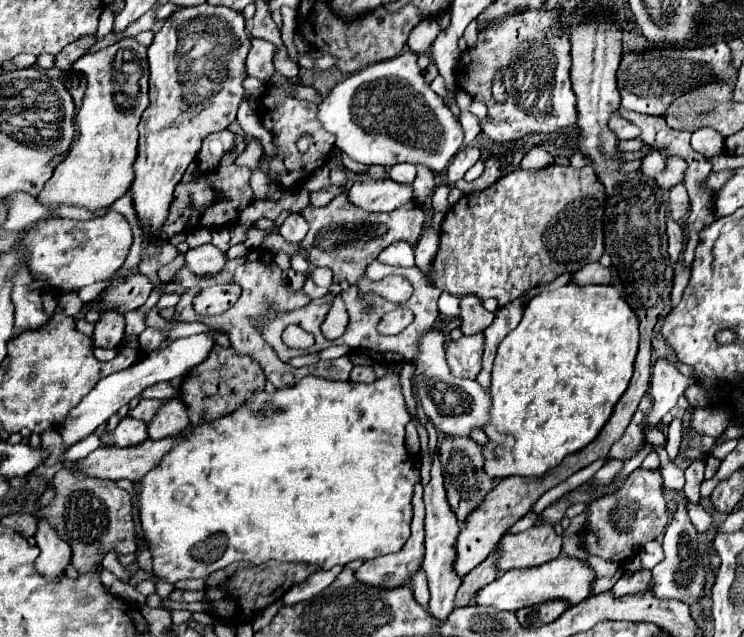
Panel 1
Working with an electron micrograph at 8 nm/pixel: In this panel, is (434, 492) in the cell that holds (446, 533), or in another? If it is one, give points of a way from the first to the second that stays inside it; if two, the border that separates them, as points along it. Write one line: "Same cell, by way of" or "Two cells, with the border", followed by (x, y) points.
Same cell, by way of (441, 513)

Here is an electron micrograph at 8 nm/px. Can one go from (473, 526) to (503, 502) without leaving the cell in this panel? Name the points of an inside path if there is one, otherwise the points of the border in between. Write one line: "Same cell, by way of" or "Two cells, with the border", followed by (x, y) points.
Same cell, by way of (478, 522)

